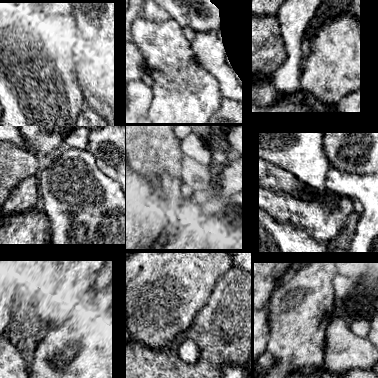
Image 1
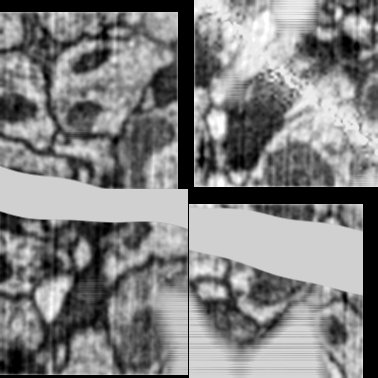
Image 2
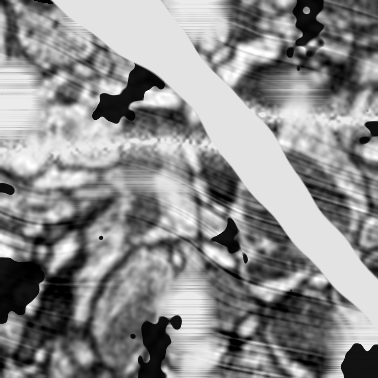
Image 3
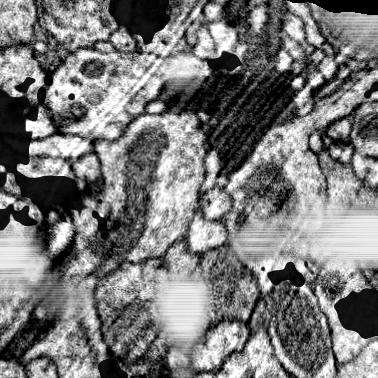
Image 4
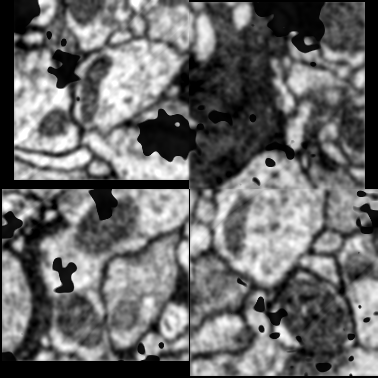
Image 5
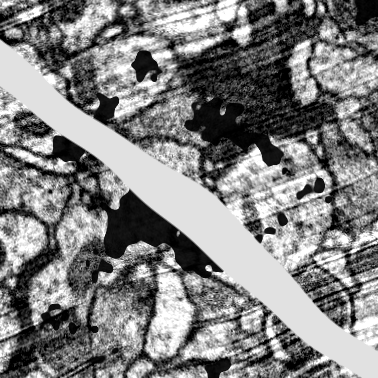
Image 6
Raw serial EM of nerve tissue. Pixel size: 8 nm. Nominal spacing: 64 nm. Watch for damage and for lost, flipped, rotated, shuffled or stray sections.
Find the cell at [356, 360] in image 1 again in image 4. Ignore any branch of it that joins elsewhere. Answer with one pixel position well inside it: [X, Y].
[215, 202]

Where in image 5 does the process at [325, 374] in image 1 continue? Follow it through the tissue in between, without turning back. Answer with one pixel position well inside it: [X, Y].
[138, 286]

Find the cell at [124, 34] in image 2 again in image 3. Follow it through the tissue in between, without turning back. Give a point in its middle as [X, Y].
[86, 70]

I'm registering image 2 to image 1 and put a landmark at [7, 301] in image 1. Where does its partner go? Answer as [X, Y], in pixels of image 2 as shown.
[16, 27]

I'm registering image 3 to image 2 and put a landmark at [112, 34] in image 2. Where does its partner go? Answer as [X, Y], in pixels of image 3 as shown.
[85, 72]

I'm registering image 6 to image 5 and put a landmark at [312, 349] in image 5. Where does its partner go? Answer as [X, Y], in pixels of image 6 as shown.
[297, 365]

